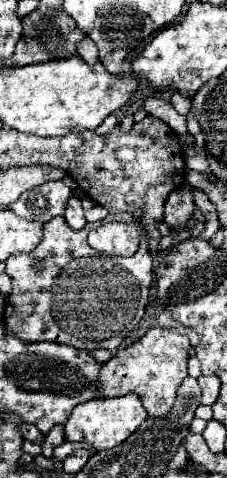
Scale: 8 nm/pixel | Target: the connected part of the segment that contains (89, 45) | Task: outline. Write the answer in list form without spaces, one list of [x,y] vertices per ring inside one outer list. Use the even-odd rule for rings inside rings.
[[[83,38],[83,42],[79,44],[77,54],[81,54],[83,60],[89,62],[89,66],[93,66],[93,64],[99,60],[99,58],[97,58],[97,46],[95,46],[89,38]]]

